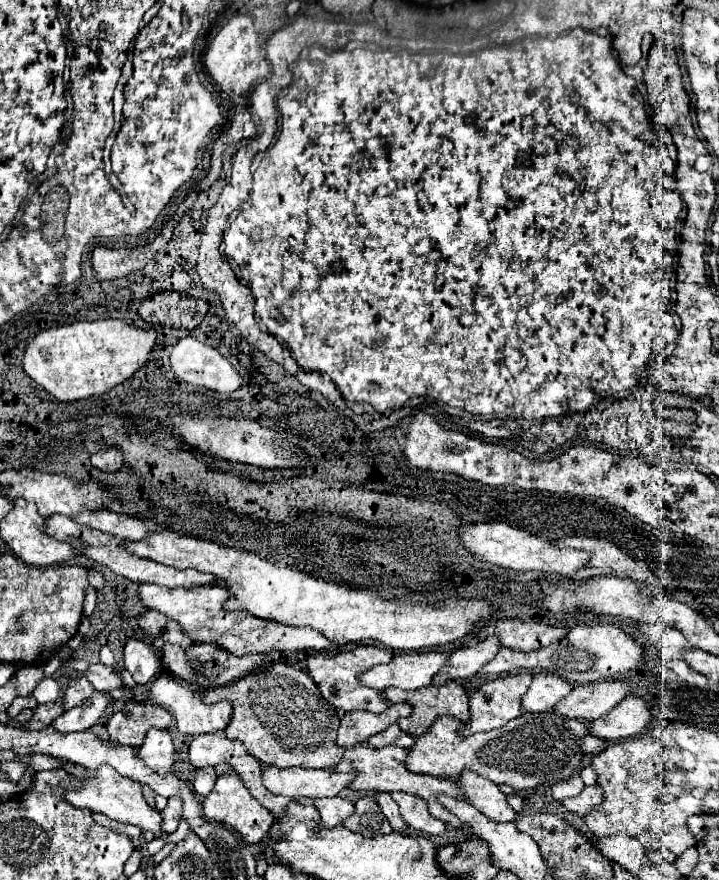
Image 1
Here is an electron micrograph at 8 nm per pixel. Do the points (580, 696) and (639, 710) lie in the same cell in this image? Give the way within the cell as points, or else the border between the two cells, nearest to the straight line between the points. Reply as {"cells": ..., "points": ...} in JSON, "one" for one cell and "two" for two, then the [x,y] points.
{"cells":"two","points":[[590,722],[595,719],[604,718],[625,697],[631,695]]}

